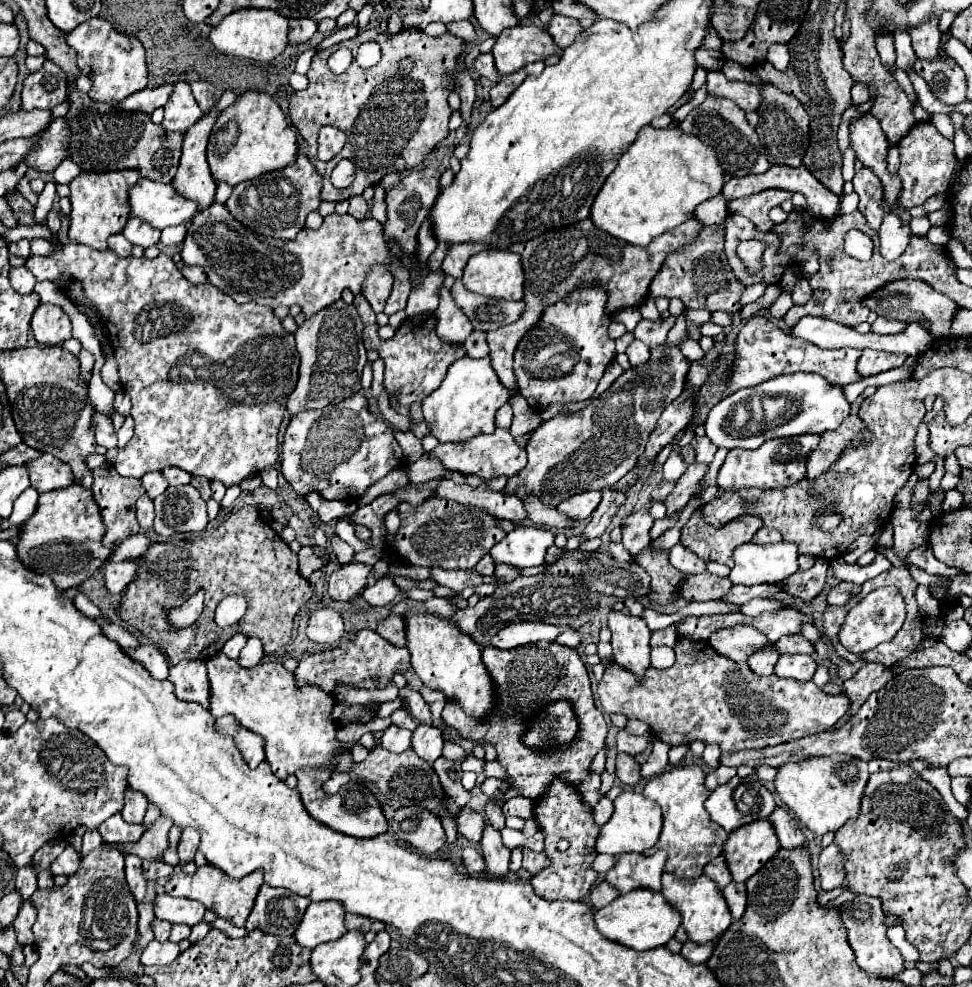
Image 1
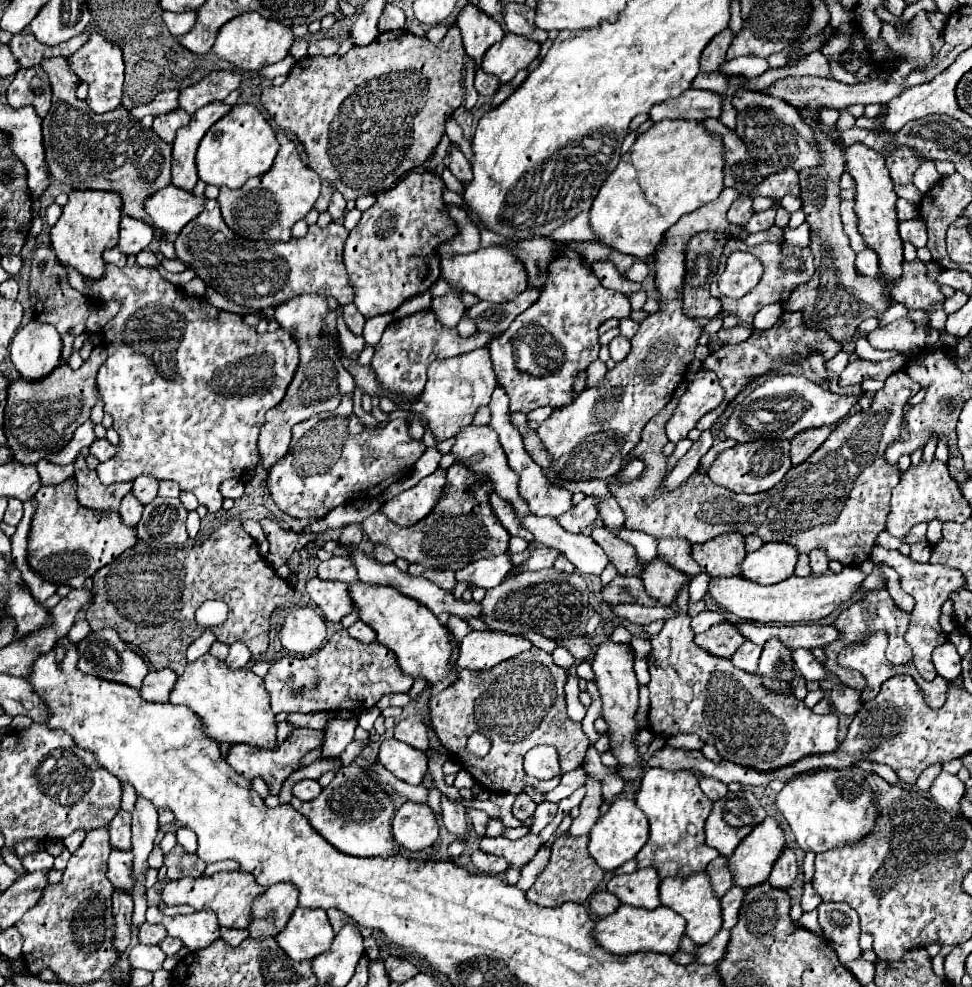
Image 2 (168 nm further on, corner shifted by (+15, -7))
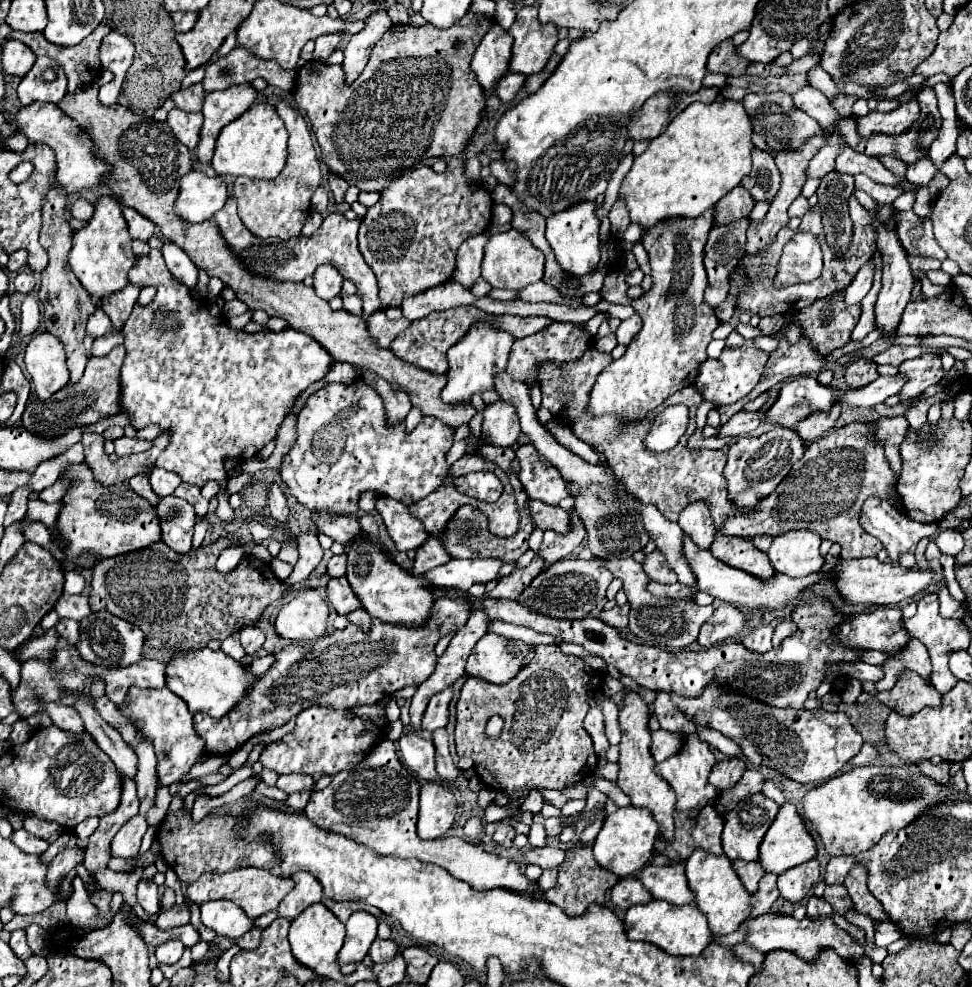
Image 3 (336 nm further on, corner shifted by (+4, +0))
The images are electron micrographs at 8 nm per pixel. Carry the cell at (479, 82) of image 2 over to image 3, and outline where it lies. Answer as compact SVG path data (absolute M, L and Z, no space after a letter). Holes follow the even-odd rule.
M505 72L505 74L499 78L497 86L495 86L495 94L497 94L503 102L509 102L509 100L517 94L517 90L523 86L523 82L525 82L525 76L523 76L523 74Z

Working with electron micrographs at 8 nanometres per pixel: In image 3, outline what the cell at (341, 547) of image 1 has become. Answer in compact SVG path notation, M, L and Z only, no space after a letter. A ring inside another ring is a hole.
M339 554L339 556L333 556L327 564L327 572L331 578L337 578L337 576L345 576L345 570L347 570L347 558L345 554Z

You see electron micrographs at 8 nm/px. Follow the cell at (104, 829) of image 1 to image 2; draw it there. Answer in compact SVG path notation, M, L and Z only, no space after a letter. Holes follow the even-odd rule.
M112 849L106 875L116 889L124 889L124 893L132 895L132 853Z

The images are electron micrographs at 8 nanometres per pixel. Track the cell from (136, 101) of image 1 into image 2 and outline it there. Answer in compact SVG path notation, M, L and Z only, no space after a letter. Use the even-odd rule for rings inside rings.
M164 91L154 101L146 103L146 105L140 105L140 107L134 107L130 113L136 119L142 119L144 115L154 115L156 117L156 115L162 115L162 113L170 113L170 111L180 107L178 95L180 95L180 91Z

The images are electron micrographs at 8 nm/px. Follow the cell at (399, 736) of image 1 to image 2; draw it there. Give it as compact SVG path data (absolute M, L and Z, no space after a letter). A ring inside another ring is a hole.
M396 739L382 741L378 761L394 777L398 777L410 785L420 785L428 773L428 763L426 763L424 753L420 753L418 749L412 749L410 745L400 743Z

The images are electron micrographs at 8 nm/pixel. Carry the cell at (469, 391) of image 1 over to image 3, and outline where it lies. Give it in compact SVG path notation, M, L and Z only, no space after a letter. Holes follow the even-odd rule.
M481 322L479 326L473 326L467 332L467 338L461 338L447 352L449 370L447 370L447 384L441 390L441 400L453 406L463 406L463 404L471 404L471 396L483 394L485 390L493 390L495 380L505 372L511 344L513 344L513 338L509 338L509 334L503 330L495 330L485 322Z

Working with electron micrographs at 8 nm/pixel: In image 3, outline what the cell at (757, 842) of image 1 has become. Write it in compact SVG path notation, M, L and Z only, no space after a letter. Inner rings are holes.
M789 802L783 804L759 846L759 864L763 864L765 872L781 874L815 858L815 854L815 842L795 806Z

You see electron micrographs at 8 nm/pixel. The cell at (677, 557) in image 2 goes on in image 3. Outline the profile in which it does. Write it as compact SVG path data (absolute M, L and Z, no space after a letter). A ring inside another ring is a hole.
M703 502L687 506L687 510L683 510L679 518L679 526L701 550L707 550L715 538L715 528L711 526L711 514L707 514L707 506L703 506Z

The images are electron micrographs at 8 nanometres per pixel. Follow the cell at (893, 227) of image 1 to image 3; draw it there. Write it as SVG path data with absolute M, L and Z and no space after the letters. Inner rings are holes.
M871 258L869 262L865 262L865 264L863 264L863 268L859 270L859 274L855 274L855 278L853 278L851 286L845 290L847 304L857 304L859 300L863 300L863 298L865 298L865 294L871 290L875 270L877 270L877 264L875 264L875 260L873 260L873 258Z

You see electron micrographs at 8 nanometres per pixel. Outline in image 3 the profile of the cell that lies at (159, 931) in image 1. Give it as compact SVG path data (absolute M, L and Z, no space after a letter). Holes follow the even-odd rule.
M173 906L169 910L161 910L157 916L155 926L159 930L171 930L189 922L189 908L187 906Z

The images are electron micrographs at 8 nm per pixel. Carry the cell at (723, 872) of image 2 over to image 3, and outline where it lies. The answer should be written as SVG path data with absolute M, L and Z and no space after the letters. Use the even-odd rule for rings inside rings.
M733 860L733 868L737 872L737 876L741 878L743 886L751 892L755 890L755 886L759 884L759 878L765 874L765 870L761 868L759 862L743 862L743 860Z

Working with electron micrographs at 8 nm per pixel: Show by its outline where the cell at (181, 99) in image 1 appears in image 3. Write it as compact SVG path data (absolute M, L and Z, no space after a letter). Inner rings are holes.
M173 108L167 116L167 124L171 126L179 142L183 142L189 150L193 150L195 142L199 142L199 126L203 124L203 114L201 112L181 112Z

